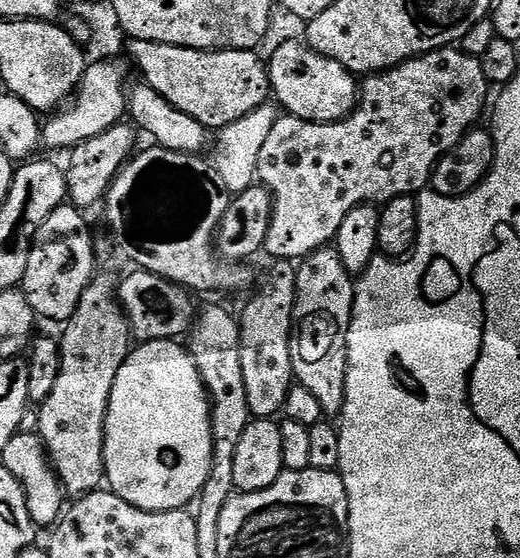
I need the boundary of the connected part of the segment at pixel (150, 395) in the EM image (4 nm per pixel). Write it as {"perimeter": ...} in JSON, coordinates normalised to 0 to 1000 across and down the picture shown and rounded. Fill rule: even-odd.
{"perimeter":[[[308,608],[258,620],[229,661],[229,676],[221,676],[221,690],[213,690],[213,719],[202,749],[202,855],[208,878],[237,891],[237,898],[277,916],[346,916],[362,910],[365,907],[362,901],[369,903],[385,889],[390,869],[410,839],[410,769],[402,746],[404,728],[402,703],[394,699],[394,685],[387,679],[383,661],[371,642],[363,638],[362,627],[346,613]]]}

